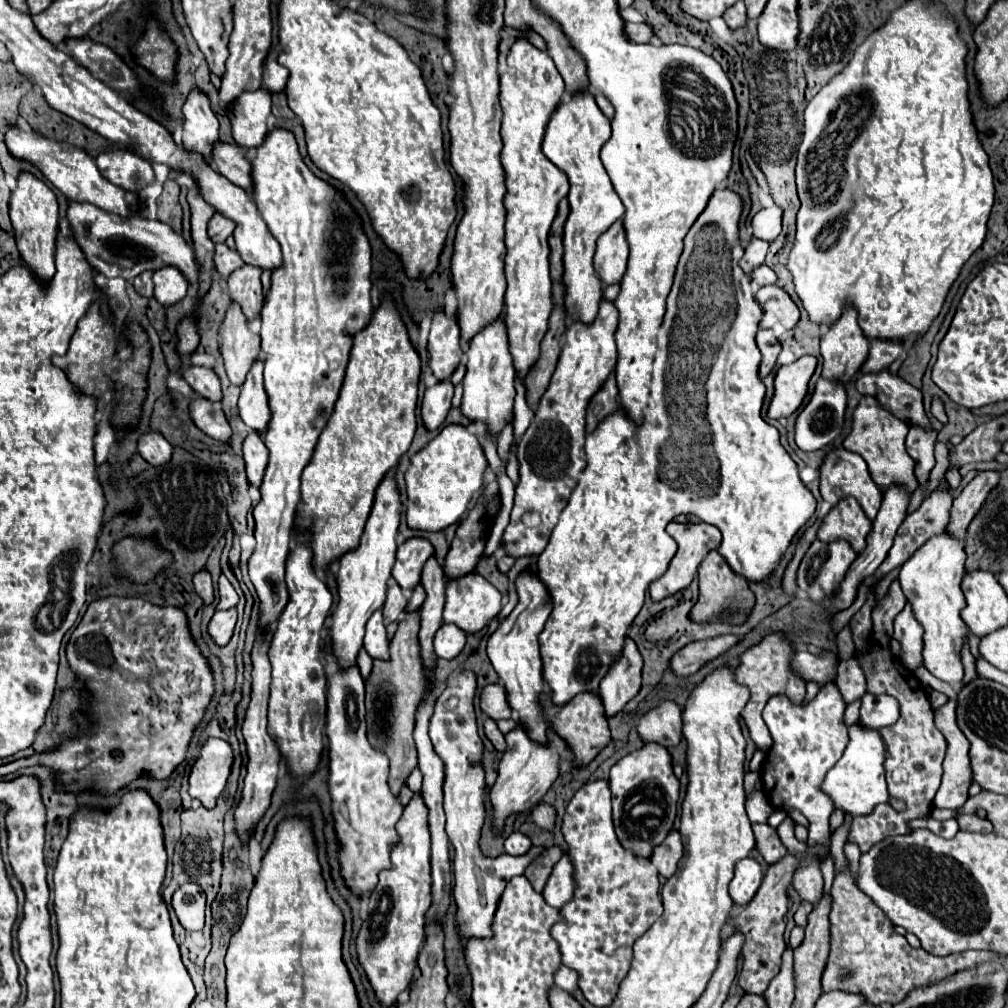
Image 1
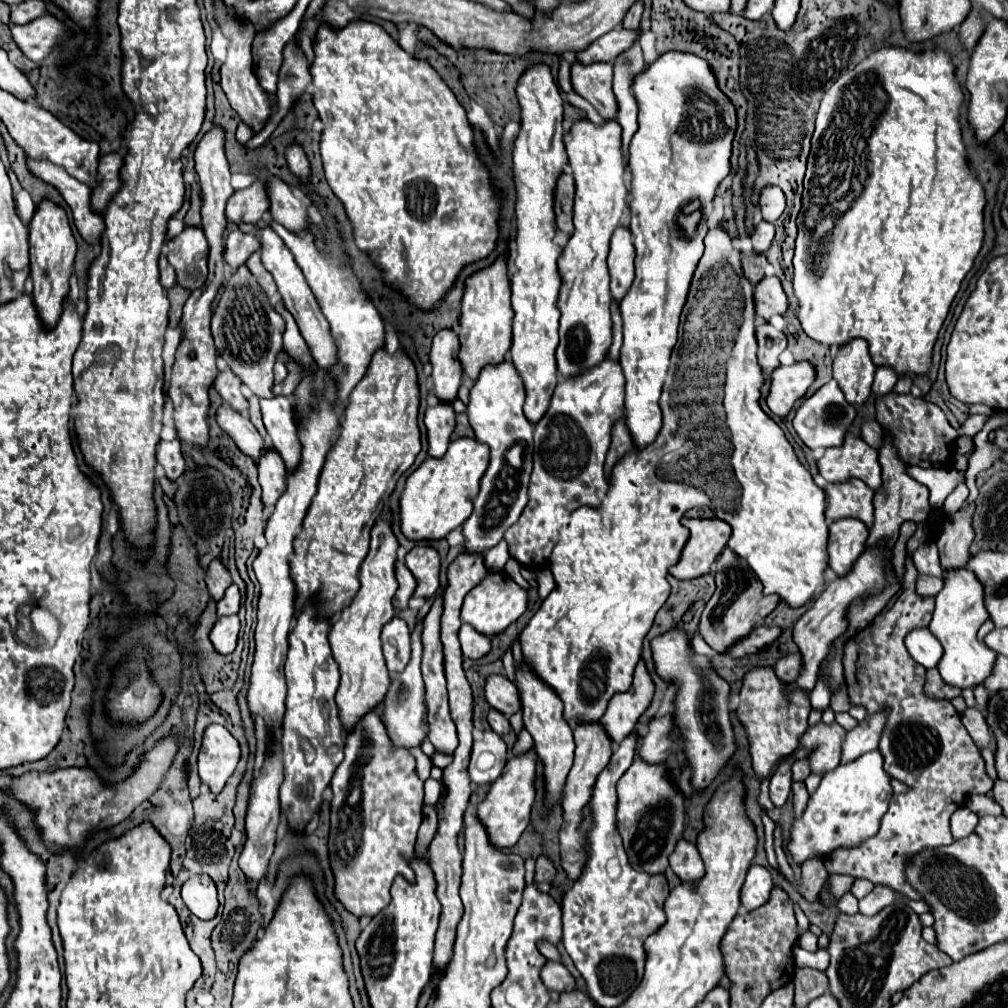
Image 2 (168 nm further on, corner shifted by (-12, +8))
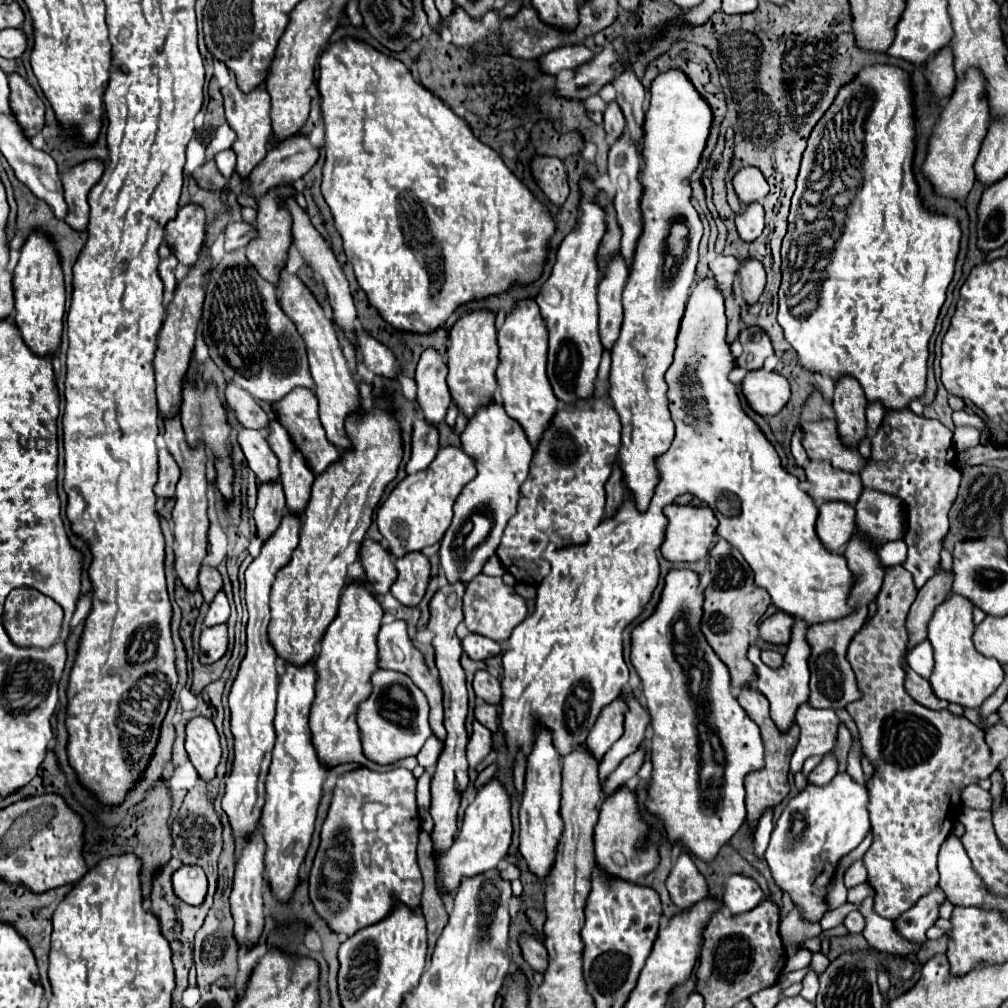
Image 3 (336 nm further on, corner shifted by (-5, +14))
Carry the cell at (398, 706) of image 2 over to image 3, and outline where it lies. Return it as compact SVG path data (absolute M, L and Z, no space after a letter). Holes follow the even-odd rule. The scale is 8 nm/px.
M387 669L371 675L371 695L357 705L357 727L361 733L363 755L377 765L391 765L405 757L413 757L421 751L423 743L431 737L427 723L429 705L425 695L405 677Z

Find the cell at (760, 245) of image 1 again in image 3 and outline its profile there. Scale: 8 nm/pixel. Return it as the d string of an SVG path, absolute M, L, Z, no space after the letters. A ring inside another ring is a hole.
M759 203L745 205L745 211L735 217L735 223L743 241L755 241L763 231L763 207Z

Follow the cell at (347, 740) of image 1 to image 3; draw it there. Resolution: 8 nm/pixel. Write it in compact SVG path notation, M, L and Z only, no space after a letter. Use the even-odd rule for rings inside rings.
M367 767L355 769L337 781L329 815L321 829L321 845L317 849L313 869L309 875L309 897L317 915L327 923L333 933L351 937L367 925L383 921L395 907L397 901L409 909L417 909L423 893L423 877L417 865L417 843L419 843L419 811L415 803L415 777L407 769L393 769L385 773L371 771ZM377 801L385 805L385 825L377 831L365 831L363 827L363 803Z

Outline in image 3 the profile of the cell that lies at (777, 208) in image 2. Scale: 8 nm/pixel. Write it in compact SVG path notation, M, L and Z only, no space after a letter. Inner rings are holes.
M743 167L741 171L737 171L733 177L733 187L739 201L743 201L745 205L753 201L761 203L769 193L769 185L757 167Z

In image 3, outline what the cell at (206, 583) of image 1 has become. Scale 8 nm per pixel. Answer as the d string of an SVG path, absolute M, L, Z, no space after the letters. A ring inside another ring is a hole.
M203 565L201 567L201 573L199 573L199 591L203 593L205 601L211 603L213 597L223 589L223 579L221 579L221 573L211 567L211 565Z

